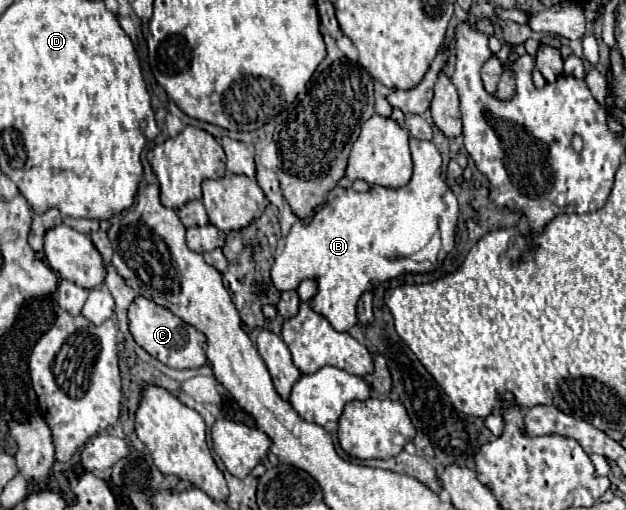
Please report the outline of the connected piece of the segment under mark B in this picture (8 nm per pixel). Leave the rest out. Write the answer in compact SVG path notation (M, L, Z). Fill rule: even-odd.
M409 139L411 145L411 157L413 157L413 177L405 187L399 189L387 189L381 185L371 185L369 191L357 193L353 189L335 187L327 203L315 211L315 215L305 223L303 219L297 219L285 237L285 247L279 257L275 257L275 263L271 267L271 279L273 285L279 291L297 289L303 279L311 279L317 283L317 295L309 299L309 305L313 311L321 313L323 317L329 317L329 323L337 331L349 331L357 323L355 307L357 299L363 291L371 289L373 283L391 279L393 275L383 273L383 259L395 259L395 257L411 257L419 249L427 245L427 241L433 237L435 231L441 233L441 237L453 237L455 225L459 217L457 199L451 193L451 189L445 185L445 181L439 177L441 173L441 155L437 147L431 141L419 141Z

